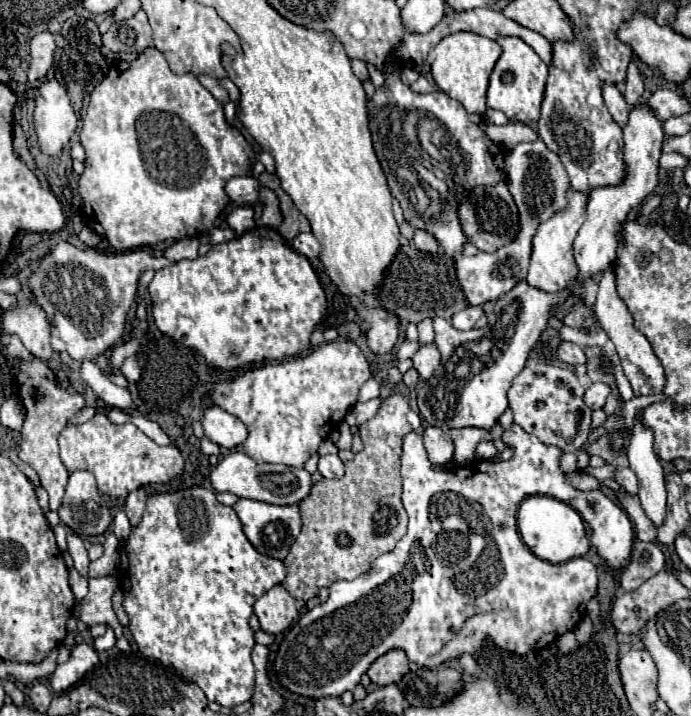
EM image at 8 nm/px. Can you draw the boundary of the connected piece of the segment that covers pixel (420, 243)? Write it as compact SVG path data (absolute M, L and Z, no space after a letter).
M415 230L413 244L417 246L417 250L431 252L431 254L435 254L439 250L439 242L435 242L435 236L427 234L427 230Z

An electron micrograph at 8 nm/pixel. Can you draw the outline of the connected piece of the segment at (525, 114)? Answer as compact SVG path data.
M503 36L497 42L503 48L503 54L489 76L487 108L501 110L511 122L535 124L539 120L539 106L543 102L543 90L547 84L547 66L521 38Z

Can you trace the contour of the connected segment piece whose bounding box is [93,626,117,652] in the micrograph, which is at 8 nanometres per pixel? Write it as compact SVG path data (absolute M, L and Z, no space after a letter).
M107 626L107 632L101 636L101 638L95 638L95 644L93 644L93 648L95 650L111 650L113 646L115 646L115 634L113 634L113 630L111 630L111 626Z

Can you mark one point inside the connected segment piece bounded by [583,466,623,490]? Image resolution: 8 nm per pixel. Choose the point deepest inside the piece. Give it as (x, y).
(605, 473)

